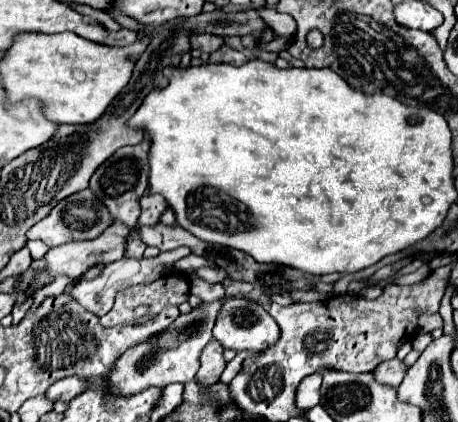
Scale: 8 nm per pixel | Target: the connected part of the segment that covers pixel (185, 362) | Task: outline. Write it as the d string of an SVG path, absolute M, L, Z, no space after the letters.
M222 301L202 303L198 309L192 309L188 315L180 315L168 329L160 333L158 339L150 339L148 343L142 343L140 347L126 351L108 375L110 393L124 397L124 395L140 393L152 385L166 387L170 383L194 381L196 371L200 367L200 353L212 339L212 327L220 305Z

